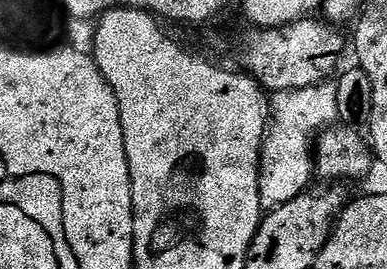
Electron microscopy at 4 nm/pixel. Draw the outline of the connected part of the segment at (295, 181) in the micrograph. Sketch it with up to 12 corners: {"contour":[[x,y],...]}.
{"contour":[[336,86],[274,92],[259,203],[293,200],[314,137],[340,120]]}

